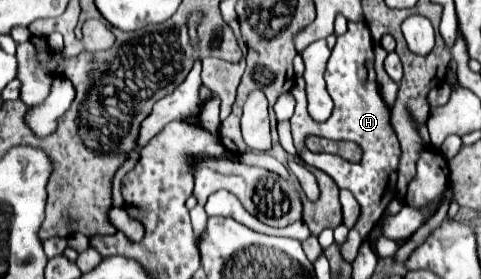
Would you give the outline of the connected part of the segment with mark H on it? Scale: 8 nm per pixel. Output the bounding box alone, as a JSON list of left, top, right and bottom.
[290,22,400,262]

